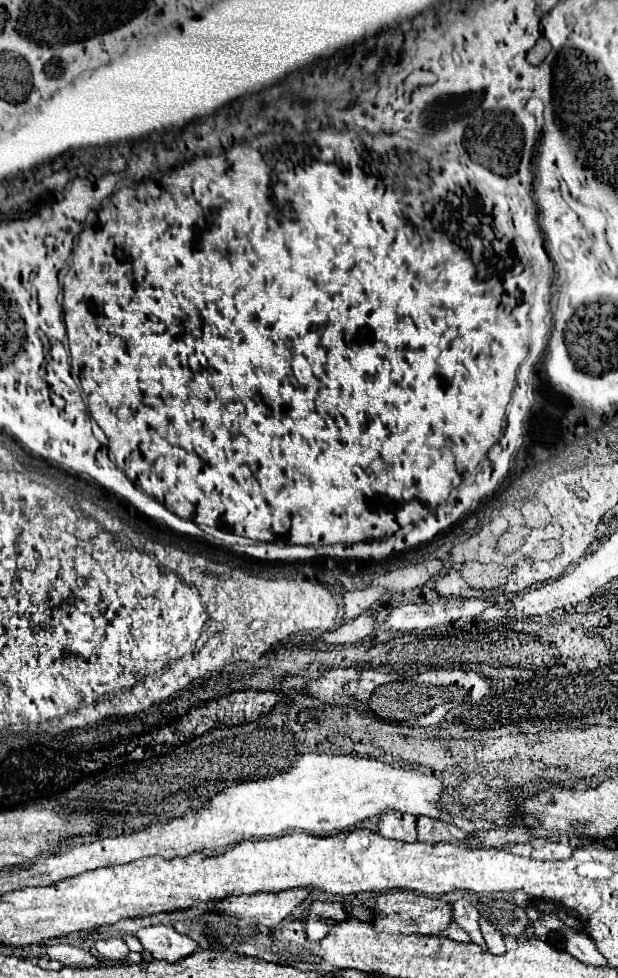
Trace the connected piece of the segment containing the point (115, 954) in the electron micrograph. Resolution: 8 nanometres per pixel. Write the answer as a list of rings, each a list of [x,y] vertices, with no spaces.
[[[119,938],[99,939],[95,943],[95,949],[101,957],[109,959],[109,961],[125,961],[125,957],[129,955],[129,947],[125,945],[125,941]]]

